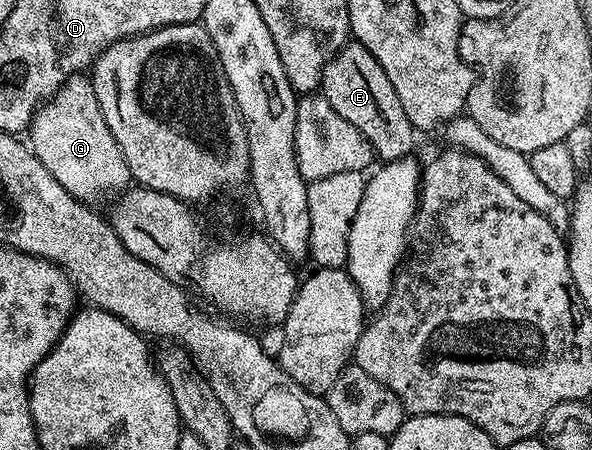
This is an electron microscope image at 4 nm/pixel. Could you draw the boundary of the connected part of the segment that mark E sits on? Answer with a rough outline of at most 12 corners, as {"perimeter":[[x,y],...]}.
{"perimeter":[[354,39],[324,65],[322,95],[381,162],[414,130],[382,63]]}

